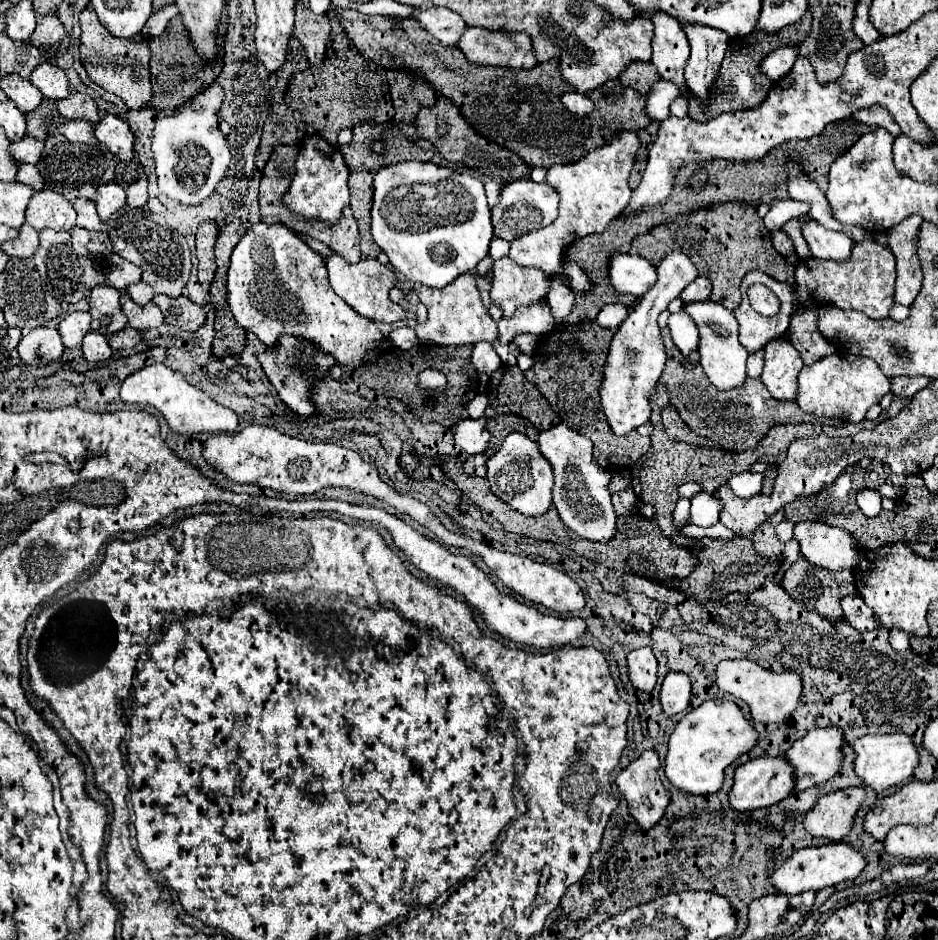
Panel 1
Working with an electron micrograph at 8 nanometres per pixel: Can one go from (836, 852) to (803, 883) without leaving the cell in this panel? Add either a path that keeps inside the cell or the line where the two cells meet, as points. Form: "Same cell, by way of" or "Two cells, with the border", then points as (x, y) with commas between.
Same cell, by way of (822, 867)

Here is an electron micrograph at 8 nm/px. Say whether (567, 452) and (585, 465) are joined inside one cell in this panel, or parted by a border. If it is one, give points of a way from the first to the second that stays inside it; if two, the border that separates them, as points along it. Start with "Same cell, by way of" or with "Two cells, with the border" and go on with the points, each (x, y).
Same cell, by way of (576, 461)

